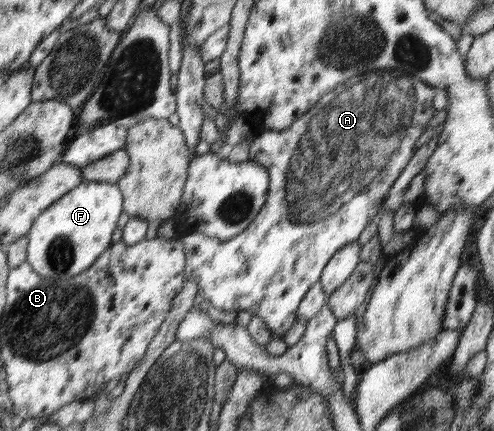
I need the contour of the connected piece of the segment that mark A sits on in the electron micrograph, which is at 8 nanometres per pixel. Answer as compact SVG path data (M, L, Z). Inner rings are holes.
M378 68L372 72L365 72L359 77L348 78L342 84L338 84L332 95L324 95L316 104L309 108L300 118L297 118L286 130L266 130L260 135L252 136L249 161L264 166L269 172L269 188L266 202L255 220L244 232L230 238L220 240L210 238L200 233L180 233L179 241L184 245L186 264L184 276L186 280L195 280L202 298L208 300L212 306L220 310L248 310L252 315L257 316L265 322L266 328L274 337L283 338L288 329L297 320L297 310L300 302L308 293L308 290L320 281L320 277L326 263L346 244L354 242L362 234L364 228L378 214L383 202L389 194L390 188L400 176L402 170L408 165L413 154L416 152L416 140L427 129L428 122L436 114L432 106L434 98L434 87L422 82L412 75L406 74L398 68Z

